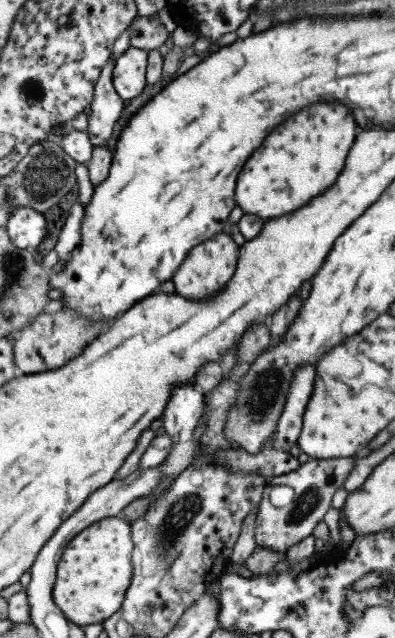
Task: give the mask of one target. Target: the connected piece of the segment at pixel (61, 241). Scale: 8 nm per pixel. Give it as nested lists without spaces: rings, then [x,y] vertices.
[[[74,201],[74,205],[70,207],[70,213],[60,230],[60,235],[54,245],[54,251],[57,254],[56,267],[60,269],[67,257],[72,253],[72,249],[76,249],[78,241],[80,241],[80,222],[84,217],[83,207]]]

